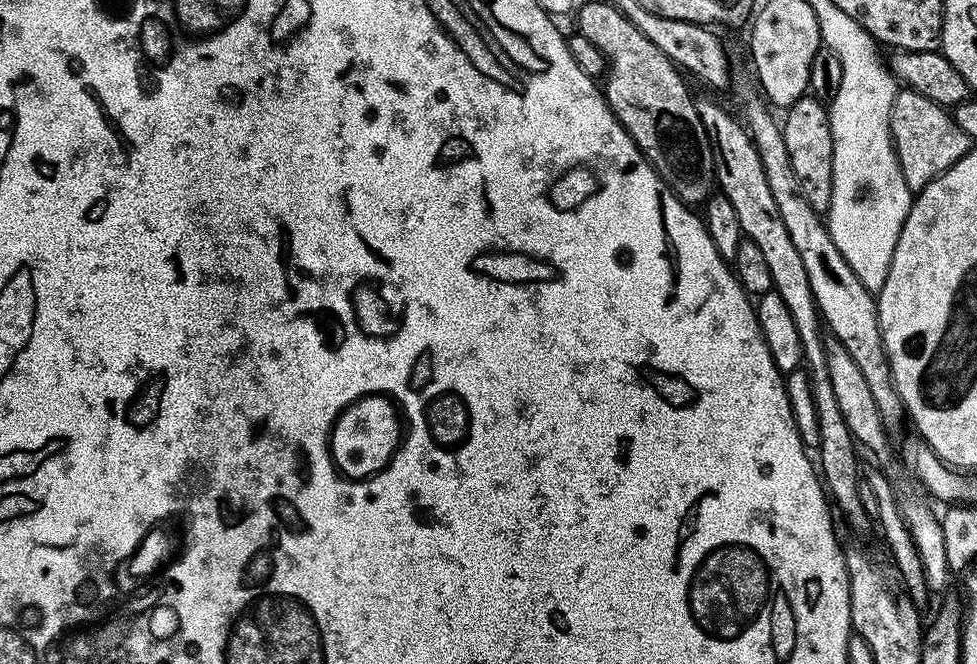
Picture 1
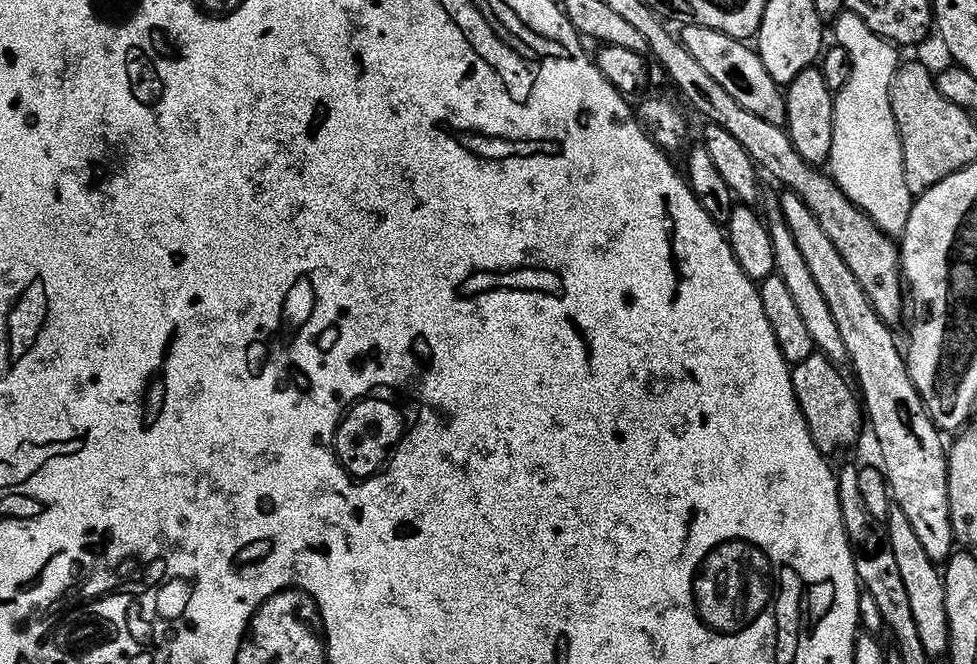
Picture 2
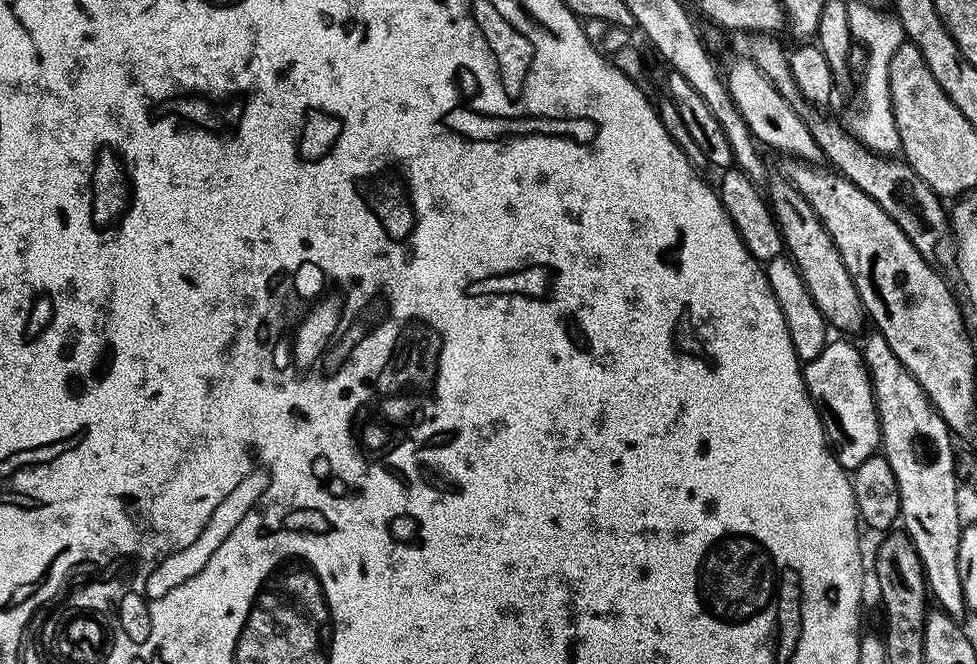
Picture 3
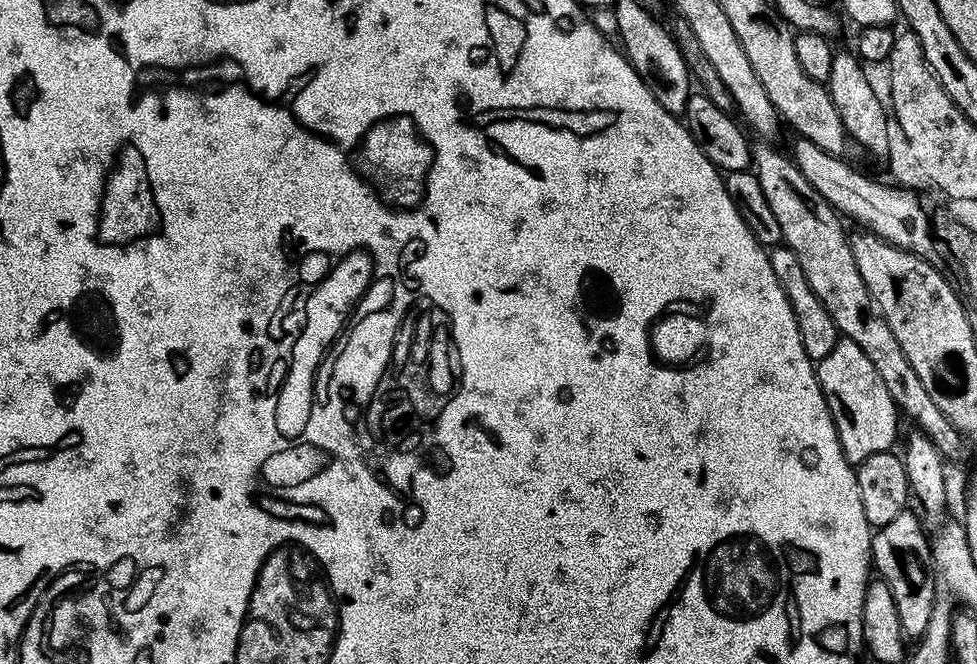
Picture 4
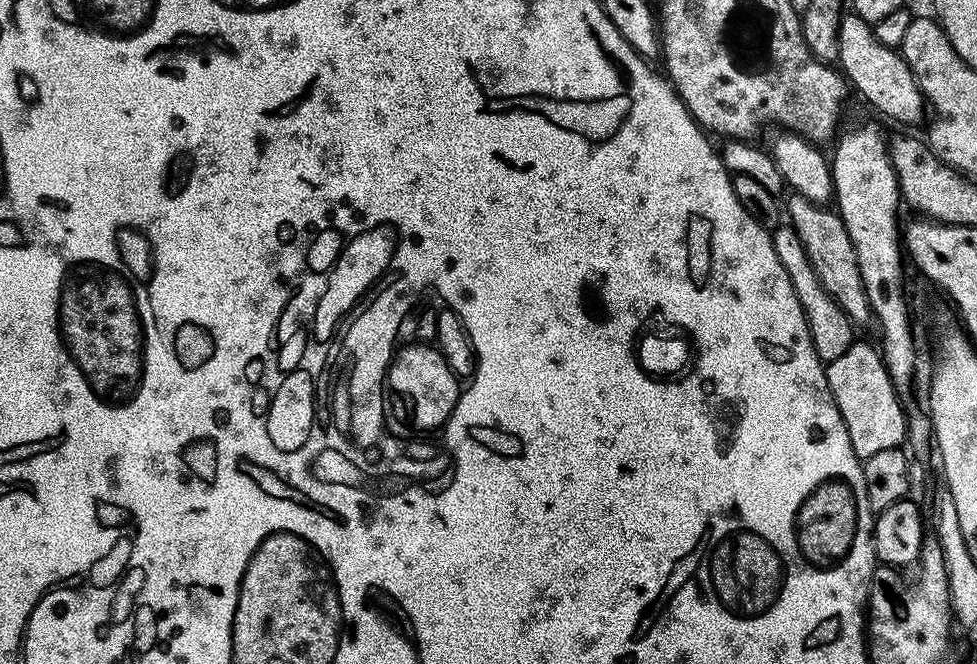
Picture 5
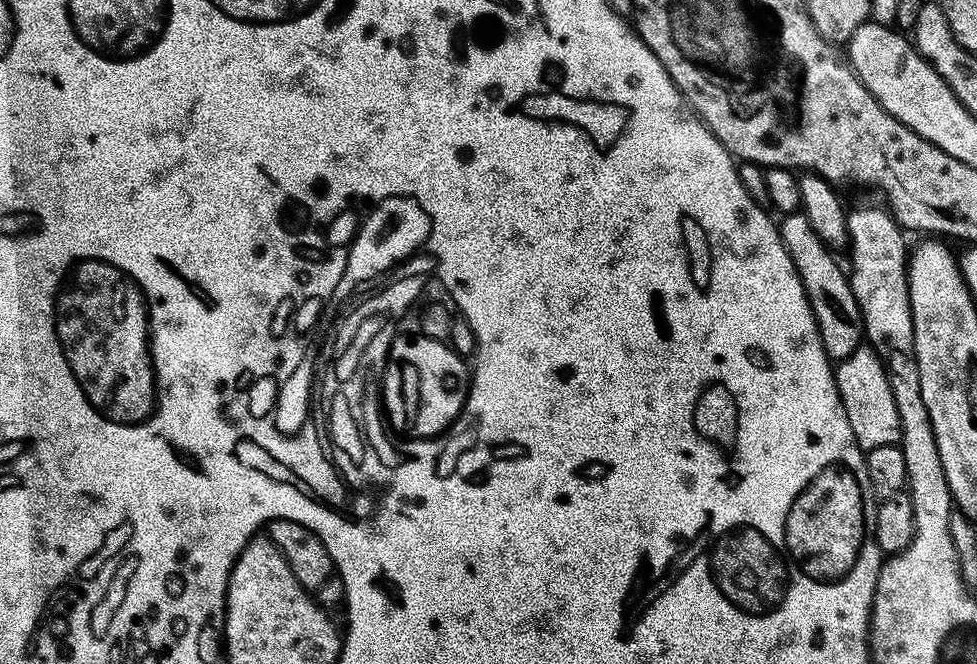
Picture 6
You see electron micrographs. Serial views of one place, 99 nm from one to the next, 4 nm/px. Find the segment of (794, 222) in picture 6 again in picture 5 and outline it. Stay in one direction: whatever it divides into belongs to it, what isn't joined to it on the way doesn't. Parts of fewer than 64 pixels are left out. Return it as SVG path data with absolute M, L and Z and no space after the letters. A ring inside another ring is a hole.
M777 227L772 232L772 245L778 254L778 262L782 262L782 270L786 270L790 278L790 286L794 286L794 294L798 294L798 302L804 311L810 338L814 342L814 350L818 358L825 362L842 358L842 354L846 354L846 350L850 350L850 346L854 343L852 319L842 310L842 306L838 306L838 302L834 302L834 298L830 298L818 274L814 274L814 266L810 266L804 249L796 241L796 235L793 234L791 227L783 227Z

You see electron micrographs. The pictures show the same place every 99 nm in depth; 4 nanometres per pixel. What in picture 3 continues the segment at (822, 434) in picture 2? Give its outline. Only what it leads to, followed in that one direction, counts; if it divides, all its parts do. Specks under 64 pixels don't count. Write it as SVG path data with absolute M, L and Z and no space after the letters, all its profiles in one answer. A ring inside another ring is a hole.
M832 338L818 358L803 365L804 385L810 398L820 411L820 420L828 443L832 445L838 462L846 469L862 466L866 458L881 451L880 419L876 399L872 393L872 380L864 365L864 353L851 344L848 338ZM840 339L840 340L836 340Z

